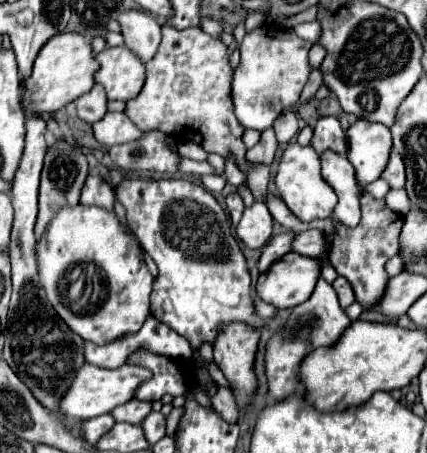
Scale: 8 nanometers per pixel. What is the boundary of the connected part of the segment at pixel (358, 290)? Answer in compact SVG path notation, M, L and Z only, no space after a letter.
M361 192L359 200L361 200L361 222L355 228L349 228L349 226L339 224L337 220L333 220L333 224L335 224L335 234L333 234L335 240L333 240L333 248L331 248L331 254L329 254L329 262L335 266L335 270L339 272L339 276L343 276L343 278L349 280L349 284L355 290L357 302L365 310L369 310L371 308L371 302L379 302L379 298L383 296L383 286L387 286L387 278L389 276L385 272L385 262L399 252L399 234L401 234L403 218L401 218L401 214L393 212L385 204L385 200L375 200L367 192Z

